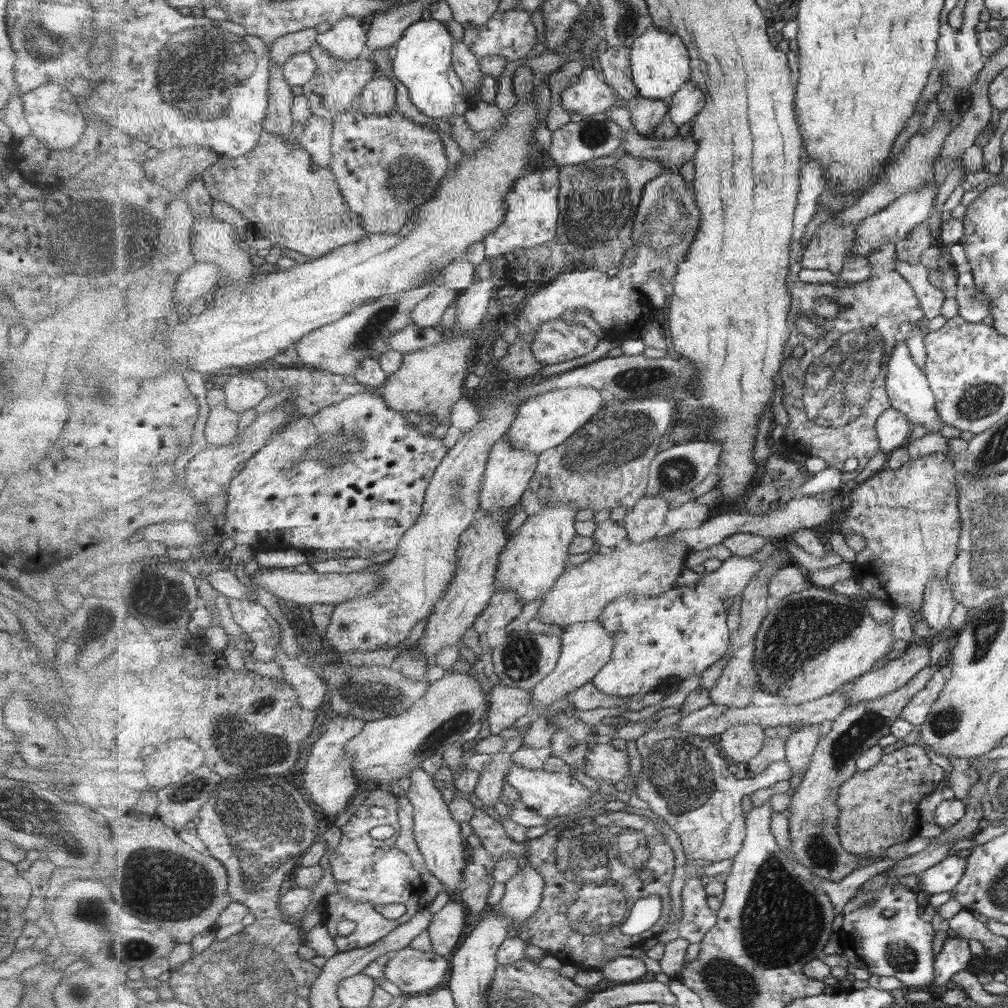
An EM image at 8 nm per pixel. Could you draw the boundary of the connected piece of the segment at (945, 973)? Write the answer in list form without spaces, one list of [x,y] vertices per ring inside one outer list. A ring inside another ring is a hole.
[[[957,935],[953,938],[947,937],[934,961],[936,982],[933,986],[939,988],[949,984],[957,972],[971,969],[973,961],[974,956],[969,946],[969,939]]]

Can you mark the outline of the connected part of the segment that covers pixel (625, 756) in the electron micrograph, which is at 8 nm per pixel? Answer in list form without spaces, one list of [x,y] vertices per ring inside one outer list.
[[[610,743],[596,744],[586,758],[582,769],[597,782],[604,780],[617,785],[629,774],[629,754],[626,750],[614,748]]]

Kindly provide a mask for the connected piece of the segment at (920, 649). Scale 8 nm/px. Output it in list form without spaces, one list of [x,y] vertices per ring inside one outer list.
[[[934,641],[909,645],[902,657],[891,659],[880,669],[864,674],[847,692],[850,706],[876,700],[909,684],[916,674],[931,664],[931,645]]]

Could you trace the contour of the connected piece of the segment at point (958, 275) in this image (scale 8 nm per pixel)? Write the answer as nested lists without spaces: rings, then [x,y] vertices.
[[[956,271],[953,279],[957,283],[955,294],[960,306],[960,315],[969,322],[981,322],[991,314],[991,299],[975,284],[972,271]]]

